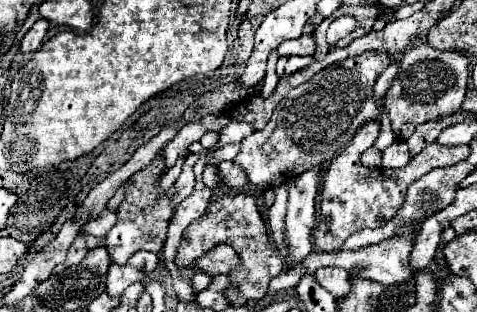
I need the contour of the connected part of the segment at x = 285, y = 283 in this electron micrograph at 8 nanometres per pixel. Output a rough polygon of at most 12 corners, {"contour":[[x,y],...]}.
{"contour":[[302,271],[280,273],[270,281],[268,295],[296,287]]}

